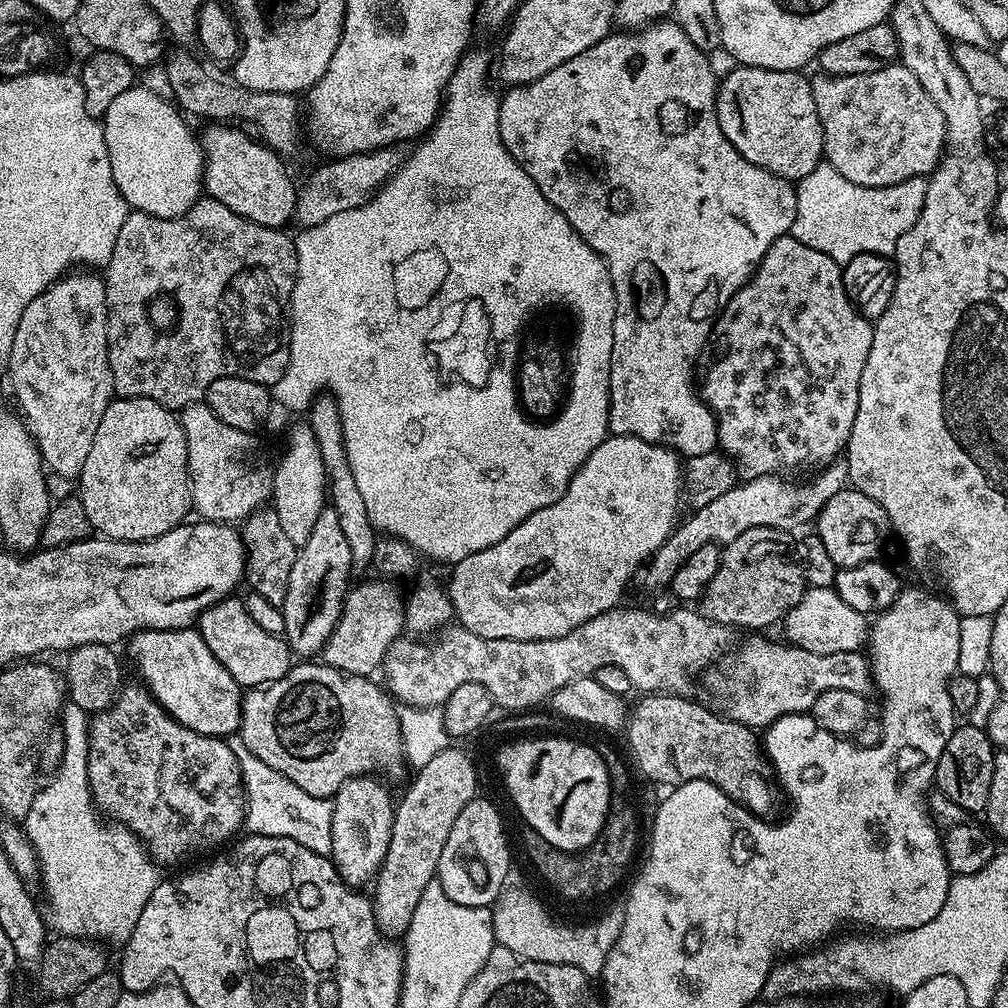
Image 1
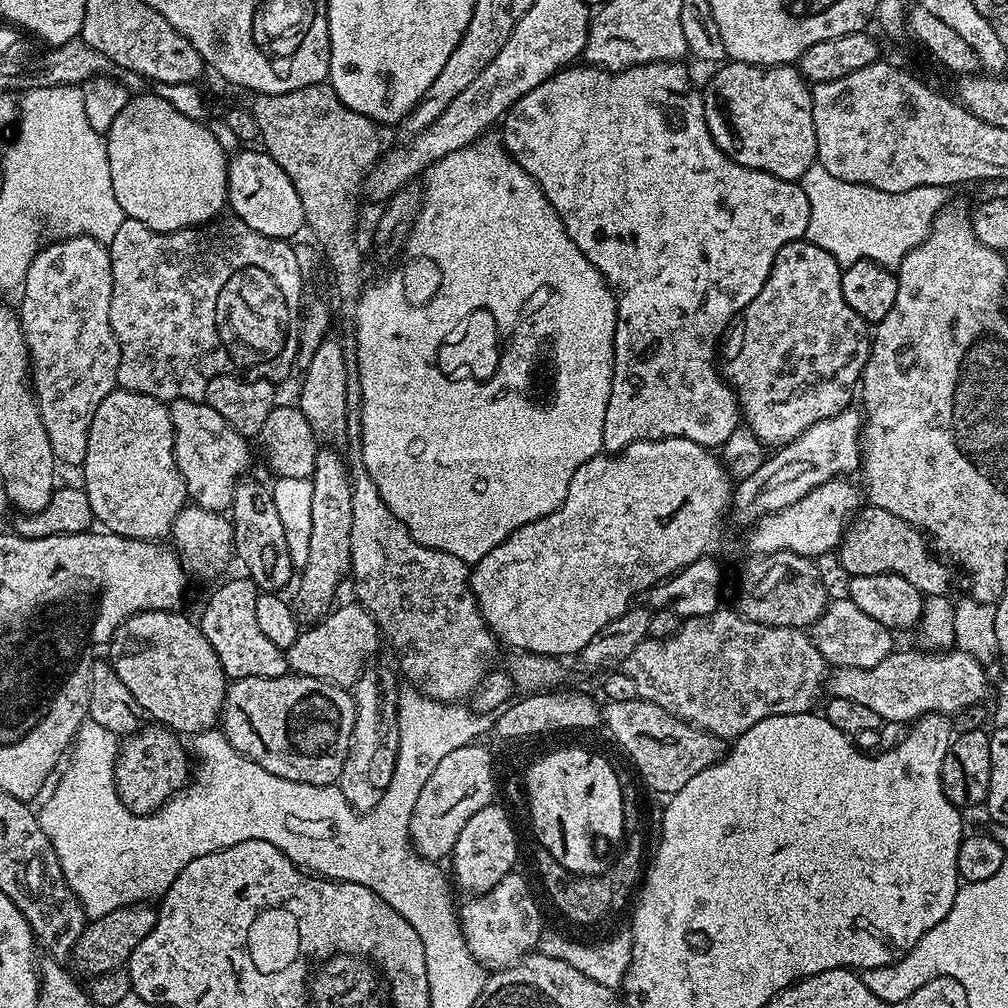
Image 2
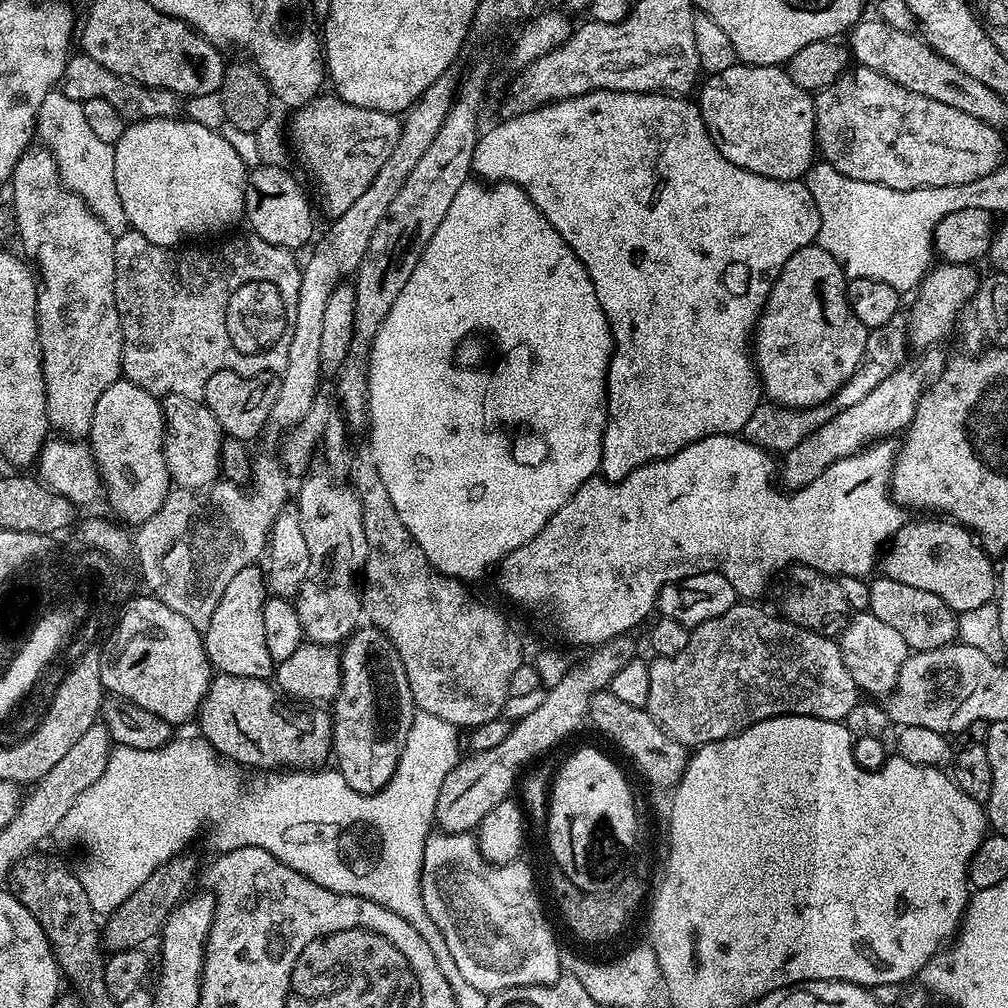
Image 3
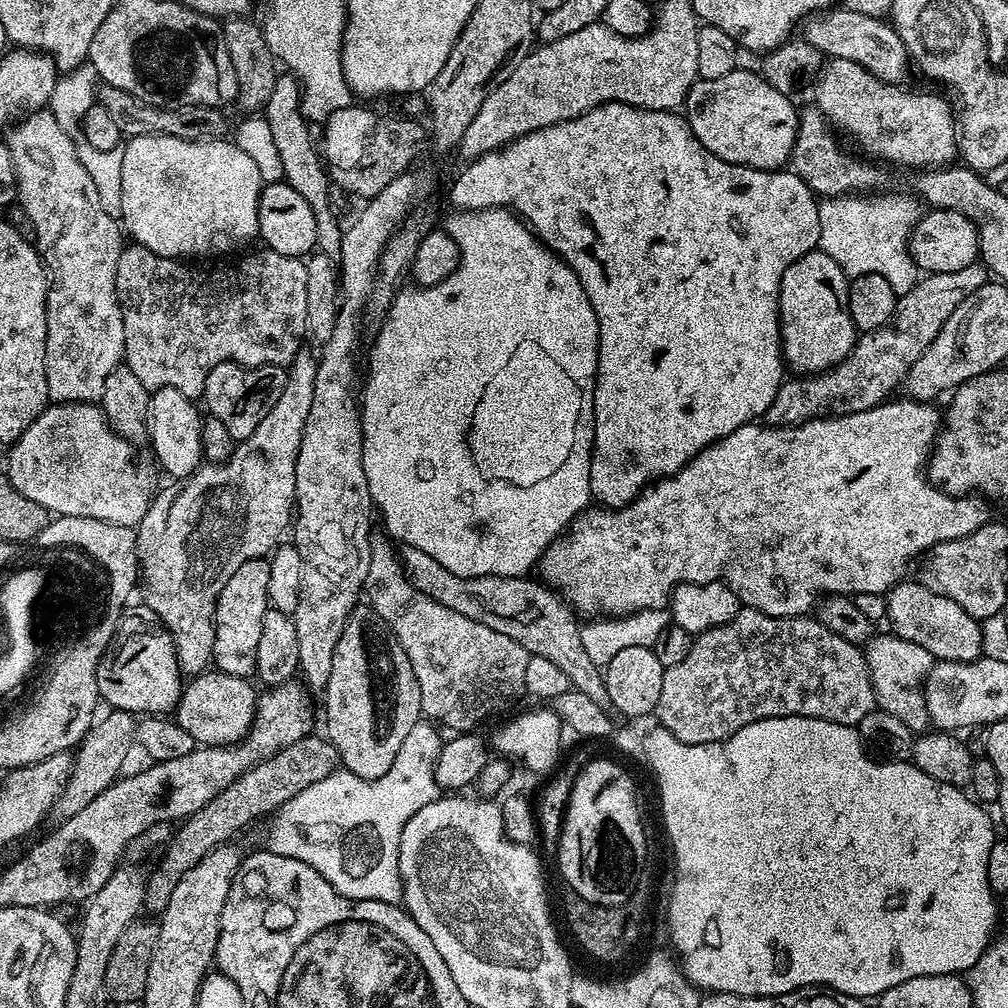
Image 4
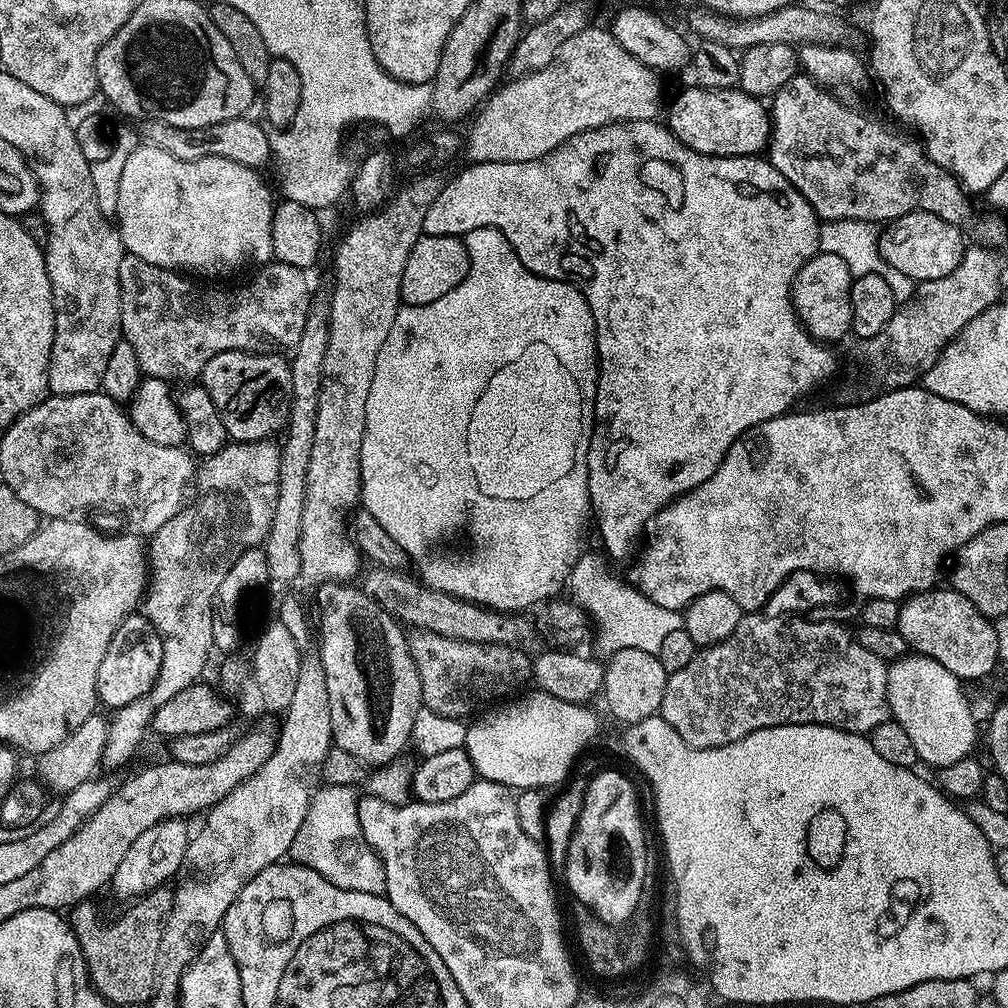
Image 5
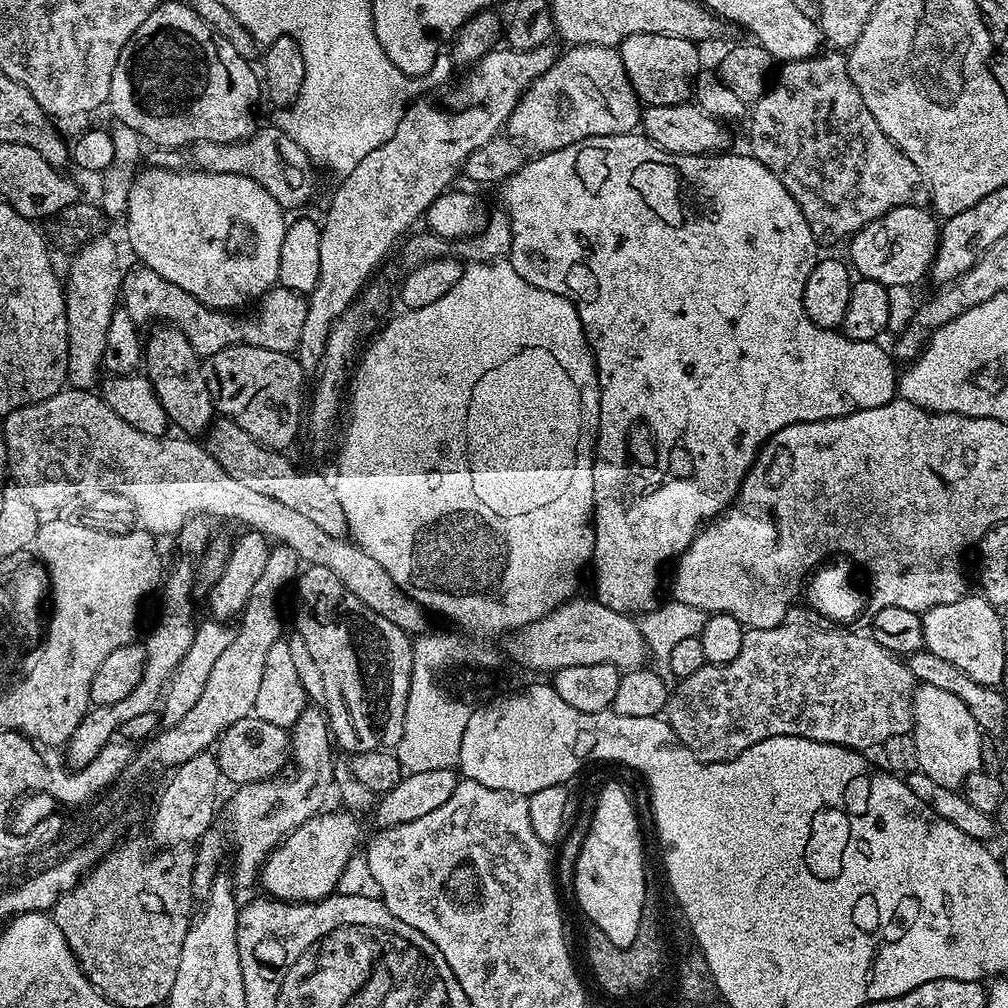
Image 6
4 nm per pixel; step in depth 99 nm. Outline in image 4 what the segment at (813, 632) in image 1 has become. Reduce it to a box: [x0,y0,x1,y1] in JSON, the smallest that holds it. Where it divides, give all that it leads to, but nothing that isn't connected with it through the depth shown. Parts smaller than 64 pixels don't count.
[863,634,934,734]

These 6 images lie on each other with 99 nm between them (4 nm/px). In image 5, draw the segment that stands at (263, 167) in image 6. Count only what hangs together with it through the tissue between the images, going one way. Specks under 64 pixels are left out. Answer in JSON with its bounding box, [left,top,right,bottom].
[142,116,271,170]

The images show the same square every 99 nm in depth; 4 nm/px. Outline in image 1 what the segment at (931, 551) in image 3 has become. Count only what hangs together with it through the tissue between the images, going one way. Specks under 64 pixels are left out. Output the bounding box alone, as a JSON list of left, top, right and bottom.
[814,486,892,568]

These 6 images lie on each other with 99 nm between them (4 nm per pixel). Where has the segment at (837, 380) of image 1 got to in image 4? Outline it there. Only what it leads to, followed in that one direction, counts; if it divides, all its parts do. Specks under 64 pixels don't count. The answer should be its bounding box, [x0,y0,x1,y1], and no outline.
[780,250,858,374]

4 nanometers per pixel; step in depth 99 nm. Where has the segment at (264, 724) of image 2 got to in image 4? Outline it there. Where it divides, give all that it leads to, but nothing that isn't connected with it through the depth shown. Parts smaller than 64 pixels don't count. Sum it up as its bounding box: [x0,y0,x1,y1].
[174,670,258,748]

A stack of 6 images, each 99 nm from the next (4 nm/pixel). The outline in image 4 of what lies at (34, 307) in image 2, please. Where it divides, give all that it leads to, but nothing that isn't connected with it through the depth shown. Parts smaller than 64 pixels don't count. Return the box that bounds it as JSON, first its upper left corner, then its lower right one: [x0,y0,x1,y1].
[8,111,126,404]

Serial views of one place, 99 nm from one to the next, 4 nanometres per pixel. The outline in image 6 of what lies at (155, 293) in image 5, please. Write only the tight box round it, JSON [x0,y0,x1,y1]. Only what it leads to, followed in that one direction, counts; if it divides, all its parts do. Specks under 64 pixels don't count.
[120,266,308,358]

